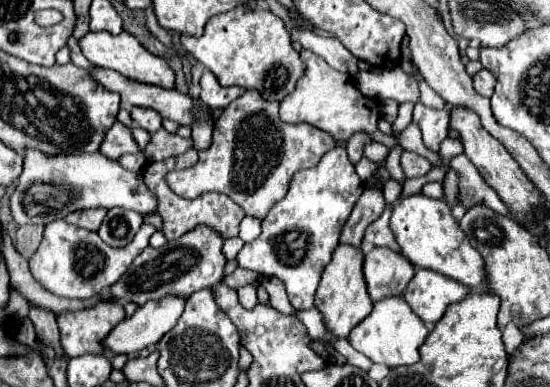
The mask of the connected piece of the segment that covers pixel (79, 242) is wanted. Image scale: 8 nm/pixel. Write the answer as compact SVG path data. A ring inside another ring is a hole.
M55 220L45 226L43 242L35 252L35 256L29 260L29 268L33 278L41 282L45 290L57 296L81 298L81 300L91 298L97 296L103 288L115 284L125 274L125 270L135 260L135 256L139 256L143 248L147 248L153 232L157 232L157 228L153 224L143 222L135 240L129 246L111 248L105 242L101 242L97 232L77 228L73 224L67 224L65 220Z

